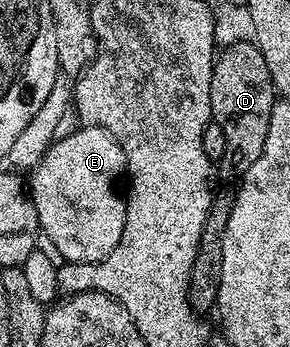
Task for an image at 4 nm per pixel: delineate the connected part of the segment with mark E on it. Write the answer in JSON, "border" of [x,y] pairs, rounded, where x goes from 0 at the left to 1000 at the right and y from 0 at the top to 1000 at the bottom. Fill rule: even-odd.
{"border":[[[290,360],[238,395],[186,406],[141,467],[110,484],[107,571],[128,605],[128,634],[152,686],[155,677],[169,686],[166,709],[221,755],[338,758],[369,741],[369,729],[383,729],[383,718],[397,718],[397,706],[410,706],[431,646],[431,573],[421,553],[417,562],[403,553],[403,524],[414,516],[421,524],[431,501],[431,444],[410,406],[397,406],[397,395],[383,395],[383,383],[355,372]]]}

